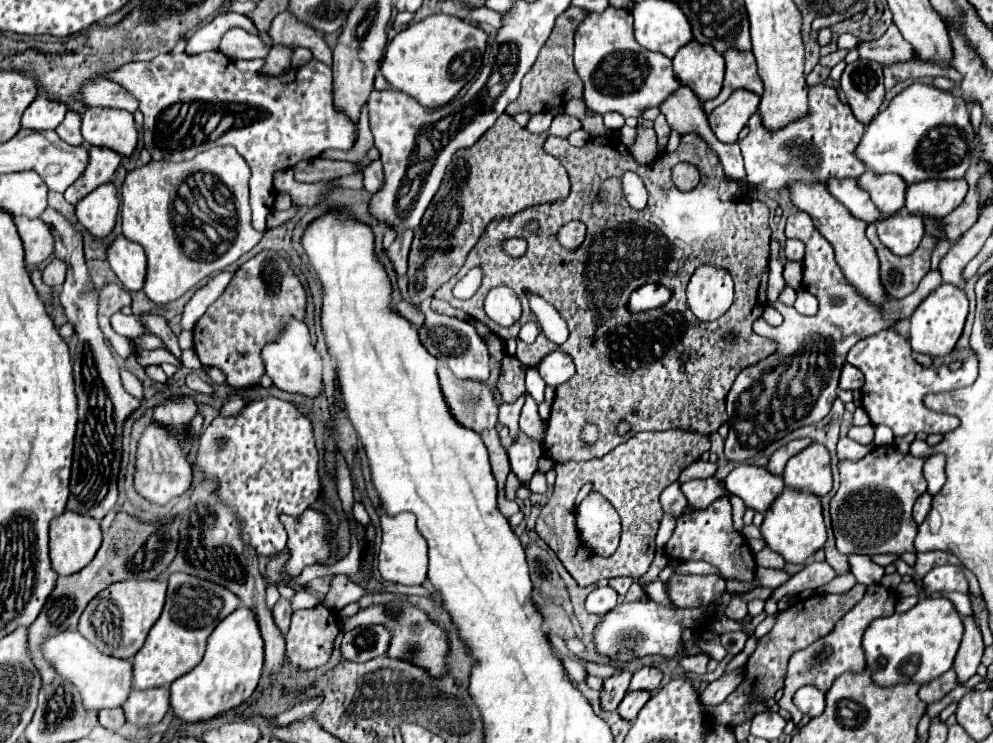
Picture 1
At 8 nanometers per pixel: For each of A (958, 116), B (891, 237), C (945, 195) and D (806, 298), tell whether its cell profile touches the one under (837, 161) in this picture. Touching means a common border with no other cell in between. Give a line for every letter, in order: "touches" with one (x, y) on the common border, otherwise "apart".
A: touches (855, 153)
B: apart
C: apart
D: apart

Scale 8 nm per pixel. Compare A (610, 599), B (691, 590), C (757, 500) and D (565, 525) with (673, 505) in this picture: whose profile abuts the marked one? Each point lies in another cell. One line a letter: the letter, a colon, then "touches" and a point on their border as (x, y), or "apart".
A: apart
B: apart
C: apart
D: touches (661, 493)

